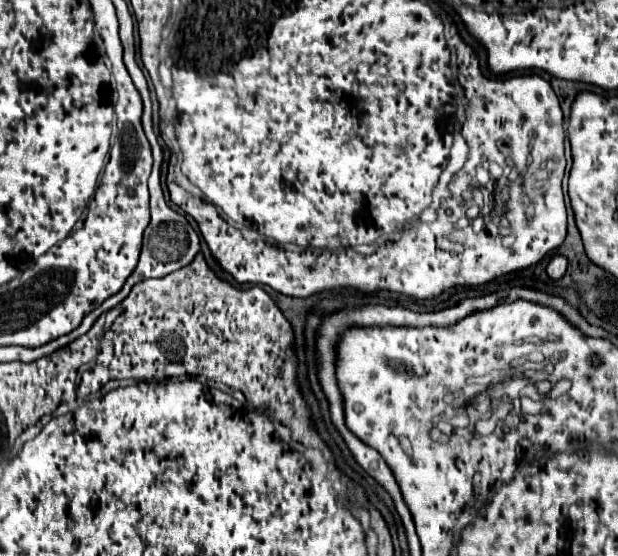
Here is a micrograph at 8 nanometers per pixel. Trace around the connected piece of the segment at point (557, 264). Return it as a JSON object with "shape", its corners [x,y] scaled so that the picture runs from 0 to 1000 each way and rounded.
{"shape":[[[895,460],[895,468],[892,468],[888,478],[885,478],[885,496],[888,496],[892,504],[908,504],[911,493],[914,493],[914,486],[917,486],[917,464],[911,464],[911,460]]]}

